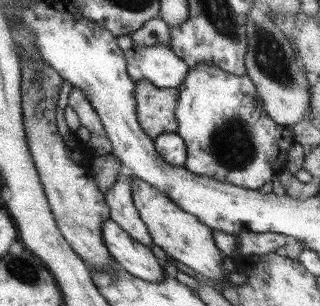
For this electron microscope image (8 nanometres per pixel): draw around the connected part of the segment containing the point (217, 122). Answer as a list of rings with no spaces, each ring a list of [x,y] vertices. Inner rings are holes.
[[[198,64],[197,67],[191,68],[187,79],[178,90],[180,96],[176,120],[179,122],[179,130],[176,134],[183,139],[188,148],[188,158],[184,167],[189,169],[189,172],[235,184],[241,188],[259,190],[287,164],[287,152],[295,142],[295,133],[292,127],[277,126],[275,121],[265,114],[267,110],[263,110],[260,93],[247,73],[235,76],[219,68]]]

